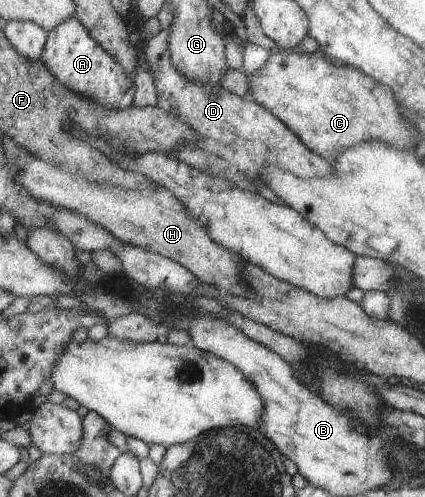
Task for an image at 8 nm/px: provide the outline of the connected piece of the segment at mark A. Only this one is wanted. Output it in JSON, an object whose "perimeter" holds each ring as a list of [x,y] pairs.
{"perimeter":[[[77,17],[69,18],[49,31],[42,61],[49,67],[51,74],[67,88],[87,96],[89,100],[99,102],[109,110],[125,110],[131,108],[135,102],[135,80],[109,51],[95,40],[94,35]]]}

